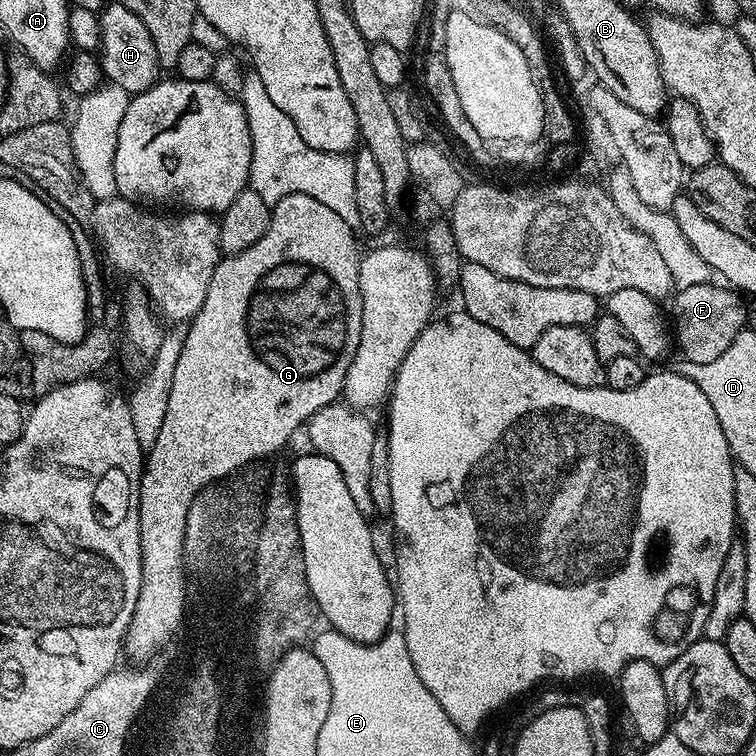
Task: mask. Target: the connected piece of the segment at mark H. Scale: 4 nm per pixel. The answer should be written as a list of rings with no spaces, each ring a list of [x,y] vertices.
[[[118,2],[109,3],[100,17],[100,47],[98,59],[104,72],[104,80],[130,94],[150,90],[161,79],[162,69],[158,62],[158,50],[146,22],[126,6]]]

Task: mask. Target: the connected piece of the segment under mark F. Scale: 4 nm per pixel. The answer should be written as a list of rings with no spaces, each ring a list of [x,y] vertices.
[[[707,281],[687,284],[679,289],[674,302],[674,338],[687,363],[706,365],[714,362],[730,346],[738,329],[745,323],[746,313],[736,303],[737,293],[725,285],[715,284]]]

